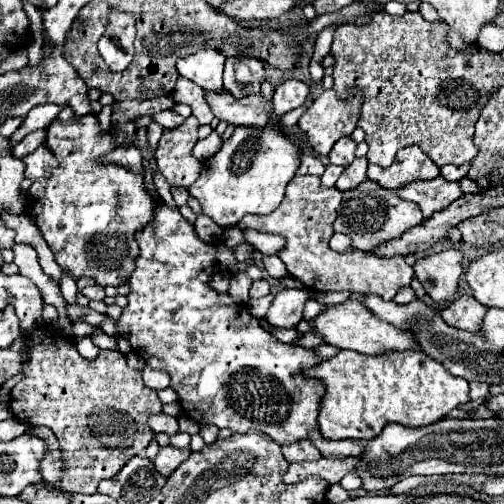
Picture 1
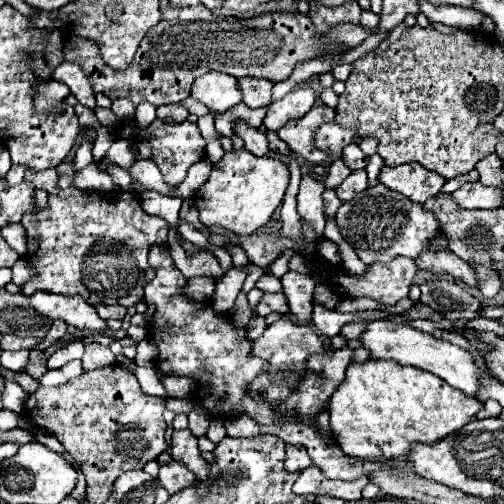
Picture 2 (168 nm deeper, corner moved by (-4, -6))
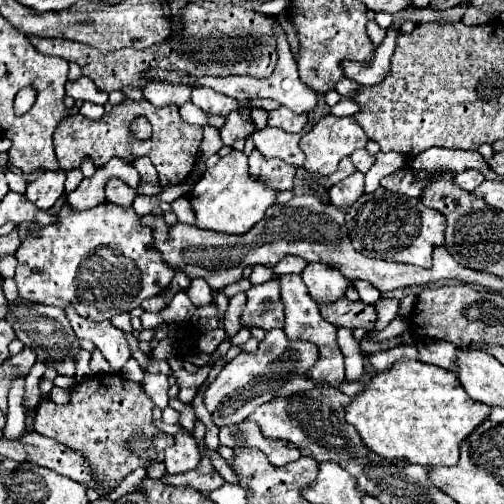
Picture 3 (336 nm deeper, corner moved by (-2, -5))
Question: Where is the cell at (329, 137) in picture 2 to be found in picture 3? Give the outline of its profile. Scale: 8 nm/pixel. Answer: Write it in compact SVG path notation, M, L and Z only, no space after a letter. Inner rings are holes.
M326 114L322 116L314 128L302 136L300 140L300 148L306 154L306 162L304 168L308 172L316 172L318 176L328 176L338 168L338 162L346 156L350 156L356 148L366 148L366 132L358 126L358 122L354 122L352 116L334 116L334 114Z

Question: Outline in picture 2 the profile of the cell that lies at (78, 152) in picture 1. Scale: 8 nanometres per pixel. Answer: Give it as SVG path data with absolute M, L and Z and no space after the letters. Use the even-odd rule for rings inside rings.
M60 163L60 167L56 169L58 171L58 177L62 183L66 183L64 189L60 189L60 193L56 195L48 195L48 209L42 209L38 213L28 213L22 217L22 225L26 229L26 241L28 241L28 253L26 253L26 261L32 265L34 269L34 275L20 287L20 293L22 295L32 295L36 291L48 291L48 293L58 293L58 295L80 295L86 299L86 303L90 305L122 305L122 307L132 307L136 305L138 301L144 299L144 283L150 283L154 279L154 271L152 267L148 265L148 251L154 247L154 245L162 245L166 241L166 235L168 235L168 223L162 219L162 217L154 217L154 215L148 215L142 207L140 207L140 199L136 193L130 193L130 191L120 191L120 189L114 189L114 191L80 191L80 189L74 189L70 185L70 181L74 179L74 169L72 169L72 163Z

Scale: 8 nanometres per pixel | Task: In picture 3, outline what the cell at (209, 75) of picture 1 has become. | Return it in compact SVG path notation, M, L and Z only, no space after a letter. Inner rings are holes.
M206 86L192 88L190 102L196 104L198 108L202 108L204 112L212 112L218 116L228 116L232 110L240 108L240 104L234 98L230 98L222 92L216 92L212 88L206 88Z

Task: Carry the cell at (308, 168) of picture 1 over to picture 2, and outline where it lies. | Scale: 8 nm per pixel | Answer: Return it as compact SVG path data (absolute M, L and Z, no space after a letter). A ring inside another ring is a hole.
M302 177L296 201L298 201L298 213L306 221L314 225L316 233L324 231L324 209L322 209L322 193L324 193L324 183L316 177Z

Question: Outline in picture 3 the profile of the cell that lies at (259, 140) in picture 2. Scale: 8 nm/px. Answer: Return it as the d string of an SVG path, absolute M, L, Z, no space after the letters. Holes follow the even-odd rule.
M252 150L252 154L248 156L248 164L250 164L250 174L258 176L274 190L292 190L294 174L296 174L294 166L290 166L278 158L268 160L258 150Z

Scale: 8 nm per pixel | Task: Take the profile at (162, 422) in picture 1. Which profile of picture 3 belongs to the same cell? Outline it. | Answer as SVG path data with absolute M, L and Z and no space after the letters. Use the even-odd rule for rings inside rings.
M180 434L176 436L174 446L168 446L164 450L166 458L166 474L182 474L182 472L190 472L200 464L202 454L198 452L196 440L190 434Z

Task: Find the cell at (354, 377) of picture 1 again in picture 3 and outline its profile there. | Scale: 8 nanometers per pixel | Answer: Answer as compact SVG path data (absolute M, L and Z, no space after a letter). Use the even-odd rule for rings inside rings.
M398 360L388 370L378 372L368 380L368 386L360 394L356 394L344 410L346 422L356 428L364 446L370 452L382 456L392 464L404 462L422 466L454 466L458 462L460 442L490 414L490 406L474 402L462 390L454 372L432 364L424 364L420 360Z

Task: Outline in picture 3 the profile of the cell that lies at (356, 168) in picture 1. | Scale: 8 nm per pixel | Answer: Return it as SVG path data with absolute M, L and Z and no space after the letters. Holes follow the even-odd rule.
M354 172L350 176L346 176L342 182L338 182L336 186L332 186L328 190L330 202L338 208L350 208L364 192L364 174L362 172Z

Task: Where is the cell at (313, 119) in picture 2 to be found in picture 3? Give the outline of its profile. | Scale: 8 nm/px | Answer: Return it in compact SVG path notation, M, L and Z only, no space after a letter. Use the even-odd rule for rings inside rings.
M312 122L306 124L306 128L298 134L288 134L282 128L264 128L264 130L256 130L252 134L254 138L254 146L262 152L264 158L280 158L292 166L302 166L304 164L304 154L298 146L300 138L312 128Z

